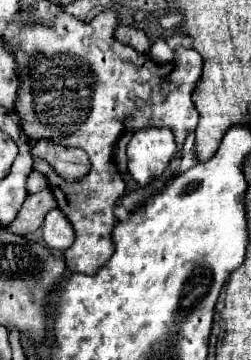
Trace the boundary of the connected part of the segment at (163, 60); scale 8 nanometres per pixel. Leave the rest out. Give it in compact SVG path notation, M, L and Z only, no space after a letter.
M158 39L158 41L152 45L152 49L150 49L148 55L150 55L152 61L158 63L158 65L166 65L166 63L170 63L170 61L174 59L174 51L166 45L164 39Z

